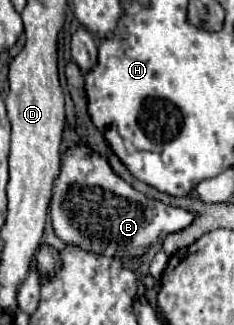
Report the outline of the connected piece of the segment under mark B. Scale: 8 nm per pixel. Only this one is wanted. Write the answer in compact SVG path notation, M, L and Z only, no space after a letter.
M82 144L66 150L62 156L62 168L54 182L50 212L54 232L62 242L124 260L140 258L160 234L166 236L170 232L184 230L194 220L194 216L184 208L166 206L136 192L112 172L104 158Z

